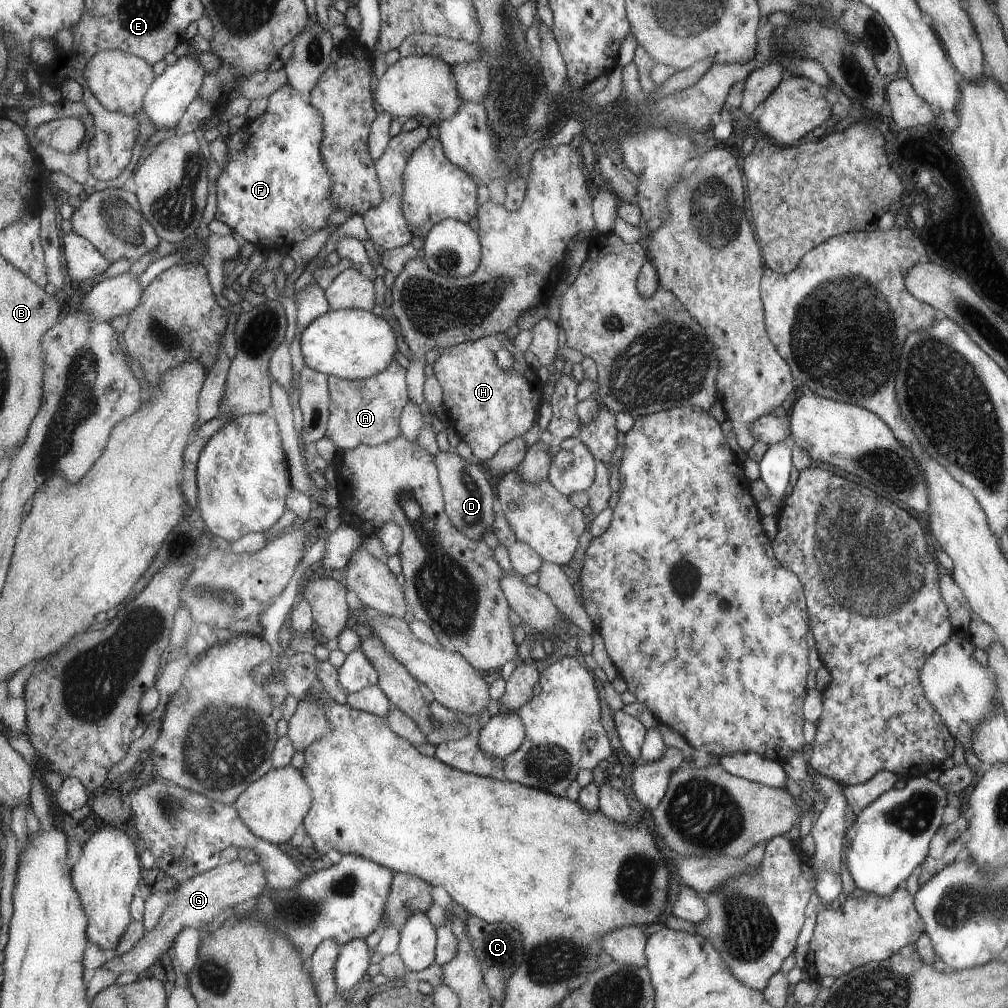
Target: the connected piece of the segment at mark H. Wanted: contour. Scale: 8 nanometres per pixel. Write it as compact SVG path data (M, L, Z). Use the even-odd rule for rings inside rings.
M506 332L493 333L474 341L463 341L462 343L444 348L441 355L434 361L434 377L442 388L441 404L442 413L455 430L460 440L465 442L471 449L474 460L485 464L500 446L509 442L516 436L523 435L537 418L538 407L542 398L542 387L537 374L529 368L529 364L523 360L523 352L515 350L511 344L513 338ZM506 348L513 357L513 362L506 370L499 369L495 363L495 351Z

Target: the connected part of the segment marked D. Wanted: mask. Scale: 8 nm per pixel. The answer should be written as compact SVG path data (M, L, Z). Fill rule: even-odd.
M438 450L434 458L436 469L439 471L439 483L443 491L446 514L461 534L468 539L479 541L484 531L492 531L493 522L493 494L485 474L475 464L467 464L466 460L454 452L444 453Z

